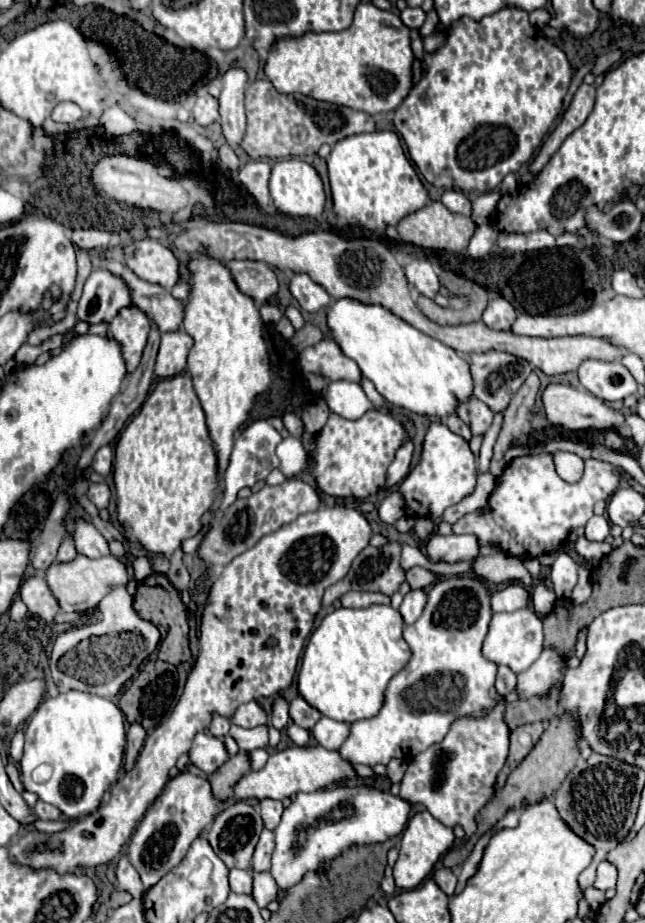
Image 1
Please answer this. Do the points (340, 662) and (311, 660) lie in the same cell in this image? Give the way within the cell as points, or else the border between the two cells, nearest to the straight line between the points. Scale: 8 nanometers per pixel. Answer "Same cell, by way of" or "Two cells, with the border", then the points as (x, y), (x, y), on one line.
Same cell, by way of (325, 659)

